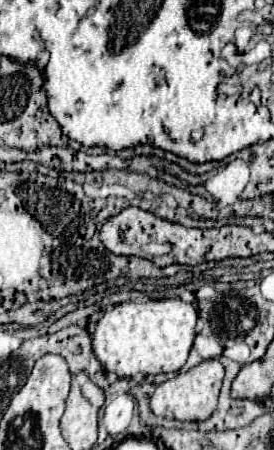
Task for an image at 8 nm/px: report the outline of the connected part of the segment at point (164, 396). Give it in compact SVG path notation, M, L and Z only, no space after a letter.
M206 359L200 365L192 367L186 373L178 373L176 377L160 383L150 397L150 409L158 417L178 419L178 421L204 421L208 419L218 401L220 385L224 377L224 365L218 359Z

